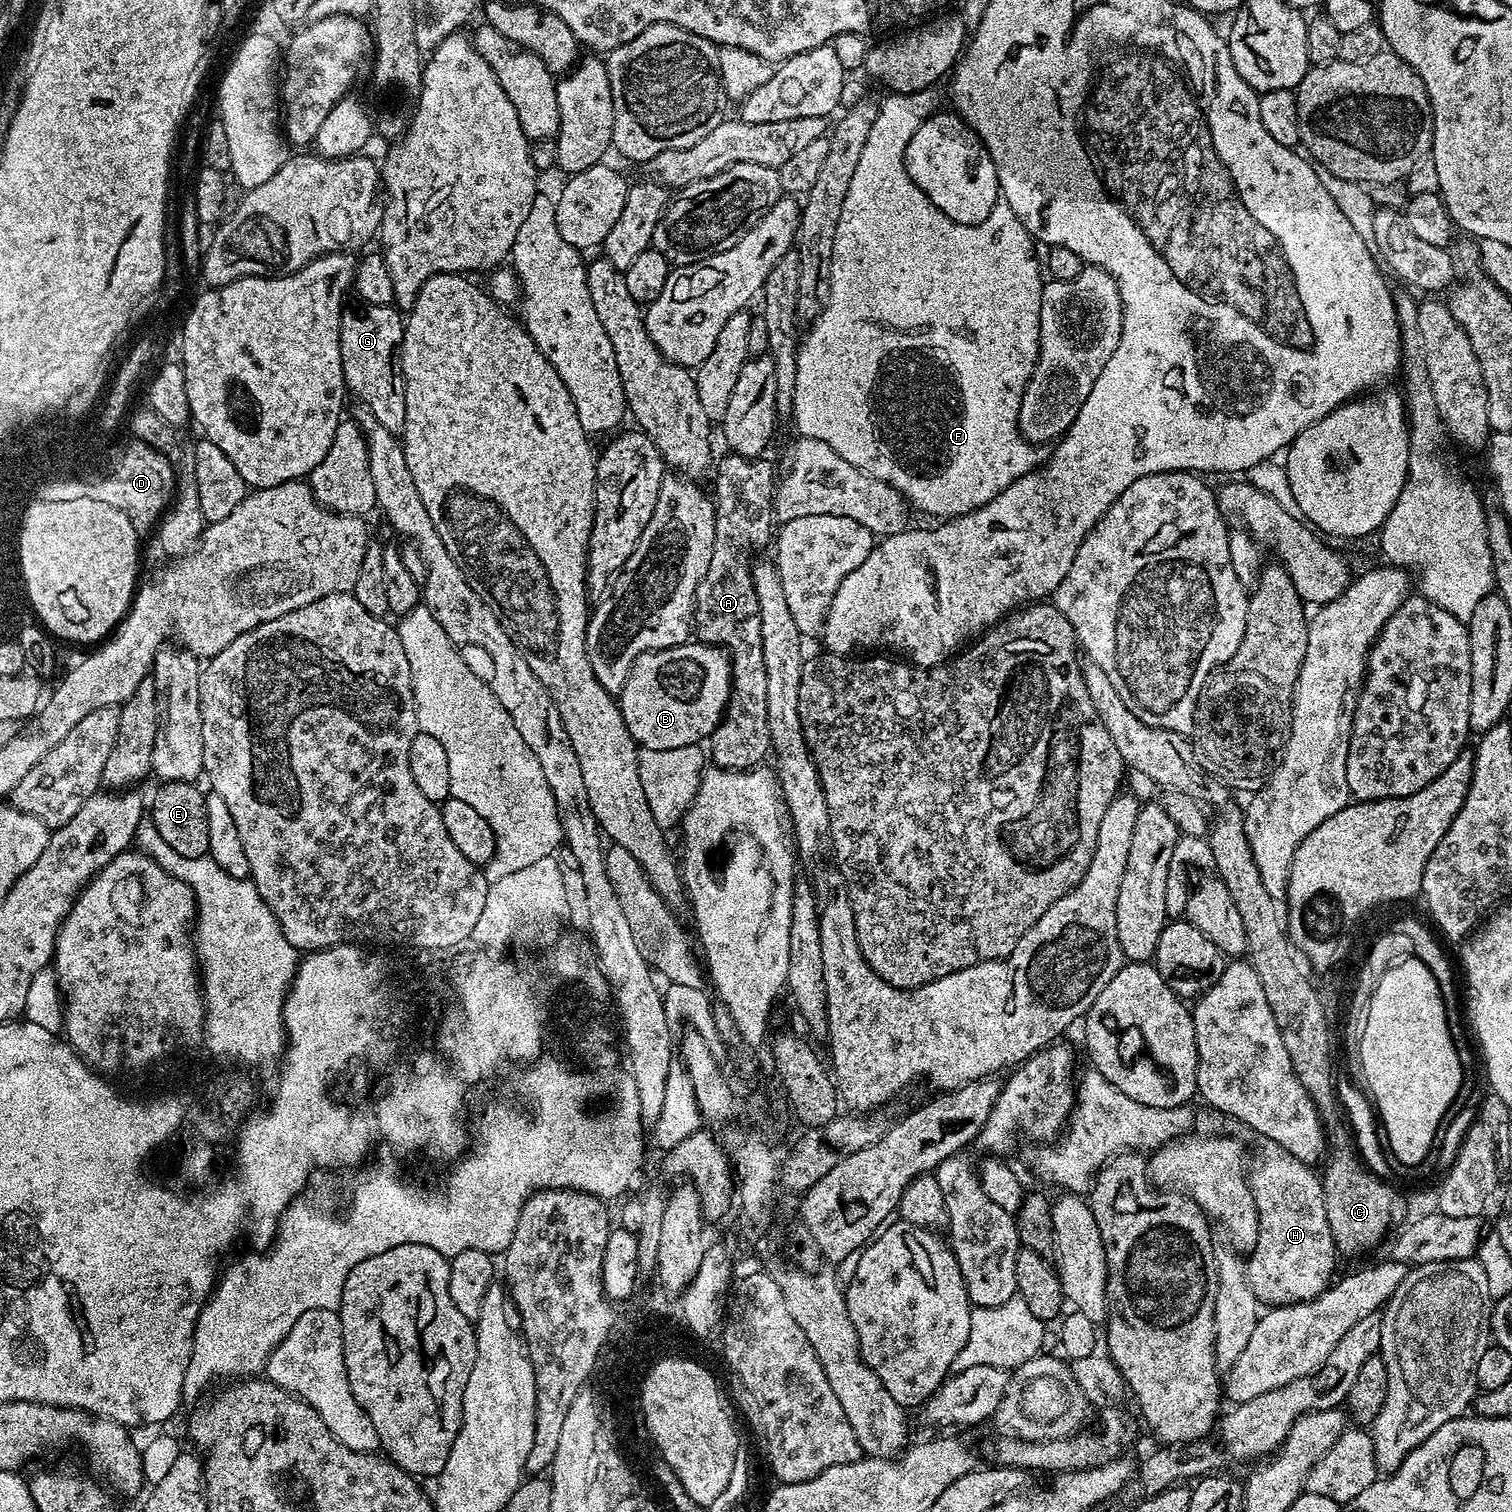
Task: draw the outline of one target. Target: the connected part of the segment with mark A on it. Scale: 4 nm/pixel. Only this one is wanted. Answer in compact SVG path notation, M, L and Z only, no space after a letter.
M724 454L724 457L717 459L714 464L714 476L716 472L716 492L714 491L714 503L716 506L716 537L714 538L714 546L710 554L710 566L706 566L706 574L702 578L702 582L698 582L698 590L696 591L696 605L692 611L694 621L694 636L701 644L711 644L718 648L723 648L732 661L732 695L728 698L728 707L724 713L720 725L708 737L710 750L708 756L711 763L724 769L732 770L751 770L755 766L761 765L771 753L772 743L770 742L770 726L768 725L768 715L766 714L766 666L762 660L762 630L760 629L760 611L758 610L758 596L754 594L754 578L752 577L752 565L754 563L755 554L759 548L764 548L774 536L774 513L772 511L772 498L774 489L778 479L777 469L772 469L772 464L768 458L753 458L750 456L737 456L735 454Z

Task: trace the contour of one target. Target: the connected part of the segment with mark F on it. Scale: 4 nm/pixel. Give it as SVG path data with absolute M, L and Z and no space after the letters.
M929 87L922 89L920 92L897 92L895 94L888 94L884 101L879 101L876 117L870 126L870 134L866 137L866 146L862 146L862 158L858 158L858 167L854 170L854 178L850 178L850 190L846 190L846 202L842 202L842 218L838 218L838 230L834 238L834 256L832 258L832 269L830 270L828 302L820 312L820 317L817 320L811 321L809 328L812 329L809 332L807 329L806 335L798 344L798 351L796 353L796 381L794 382L794 398L792 399L790 416L791 419L796 419L796 428L800 431L799 435L801 437L809 436L815 440L826 442L826 446L830 446L835 452L842 454L842 458L846 458L846 462L850 462L850 466L854 466L858 470L862 470L879 480L888 481L890 486L894 486L894 490L898 490L904 495L904 499L908 501L915 511L917 508L918 511L925 512L928 516L951 518L953 516L965 516L966 513L972 512L975 508L980 508L983 504L989 504L999 492L1009 488L1015 480L1022 478L1028 472L1035 472L1041 463L1041 449L1035 444L1029 444L1020 435L1019 426L1022 394L1034 374L1034 366L1040 357L1040 299L1042 298L1042 290L1046 280L1042 275L1041 261L1040 264L1036 261L1037 245L1034 243L1032 235L1026 230L1026 226L1022 226L1018 214L1014 214L1014 210L1010 210L1010 206L1003 198L997 199L994 210L990 210L990 214L981 224L959 224L958 221L951 220L949 216L942 214L942 210L938 210L938 206L934 206L934 202L930 202L930 198L926 198L926 194L922 194L922 190L918 190L918 186L910 178L910 174L904 165L906 146L910 146L910 138L914 138L914 130L918 130L918 126L925 124L928 117L937 111L938 105L936 103L939 102L940 96L936 91L935 87Z

